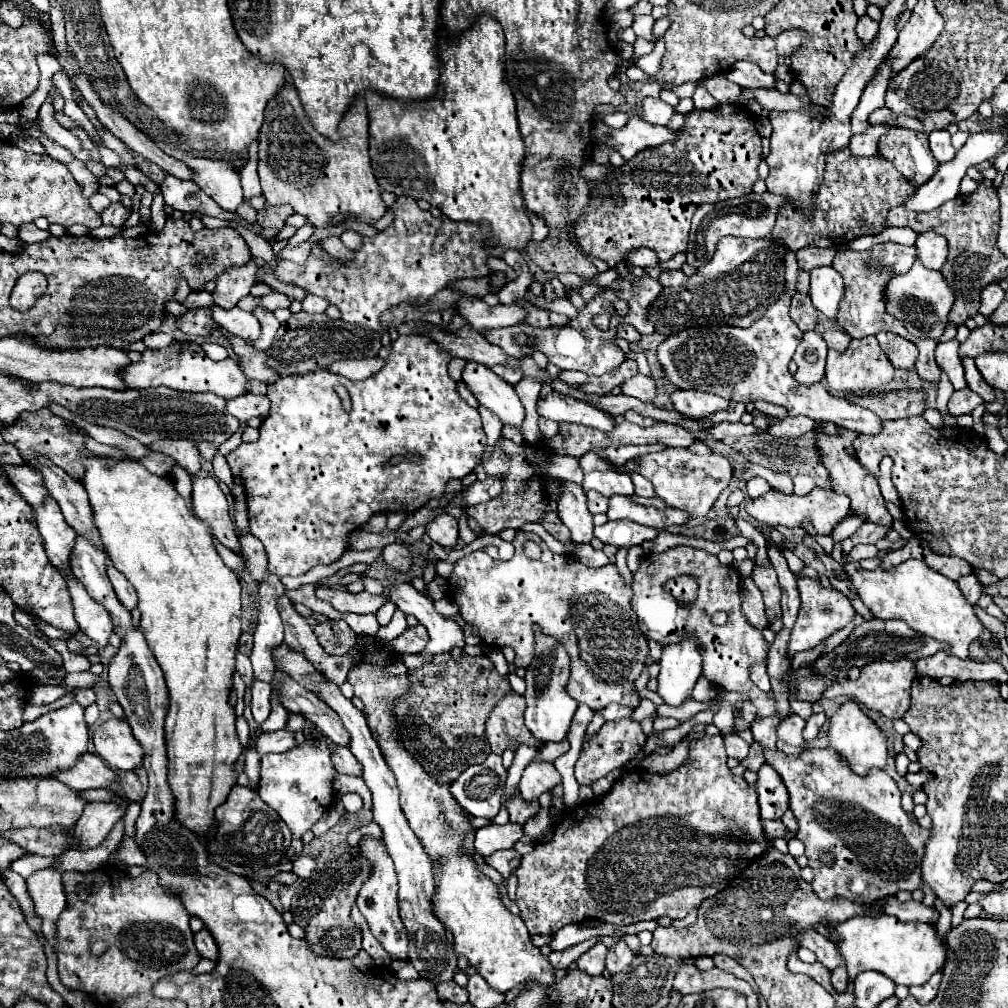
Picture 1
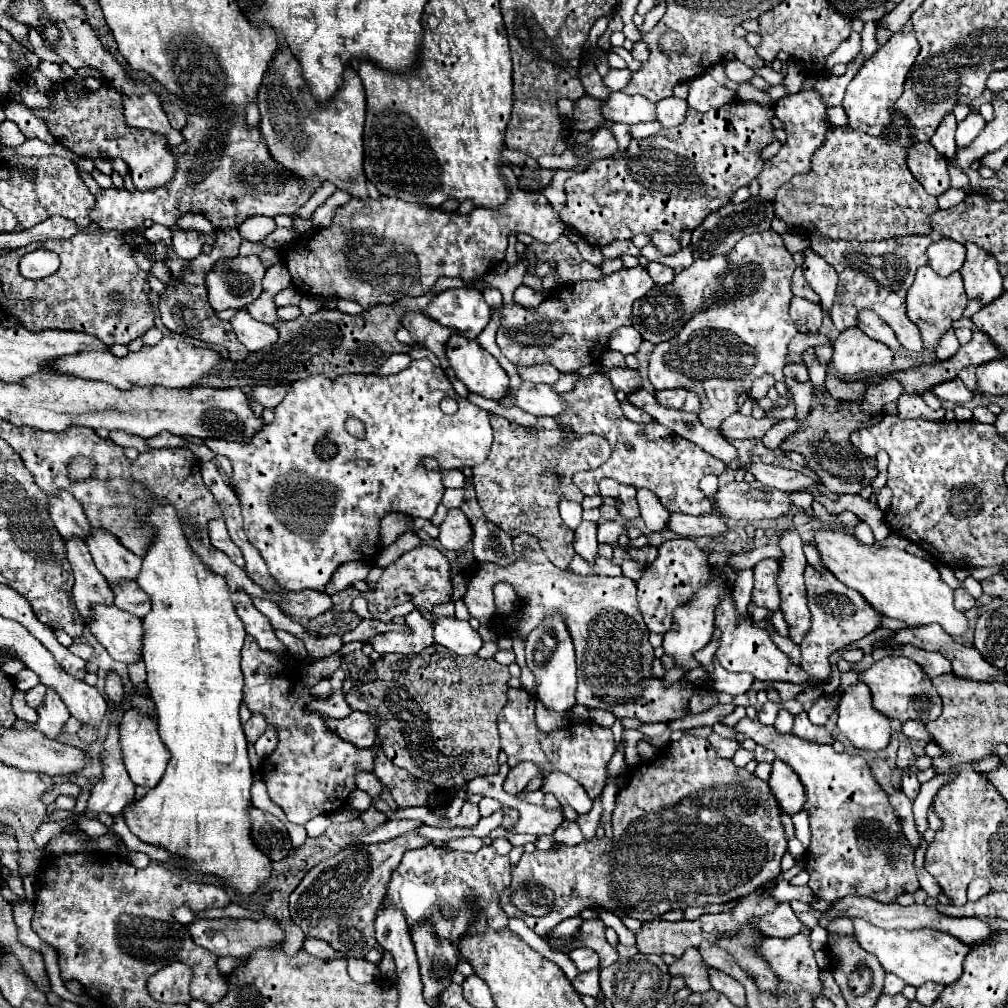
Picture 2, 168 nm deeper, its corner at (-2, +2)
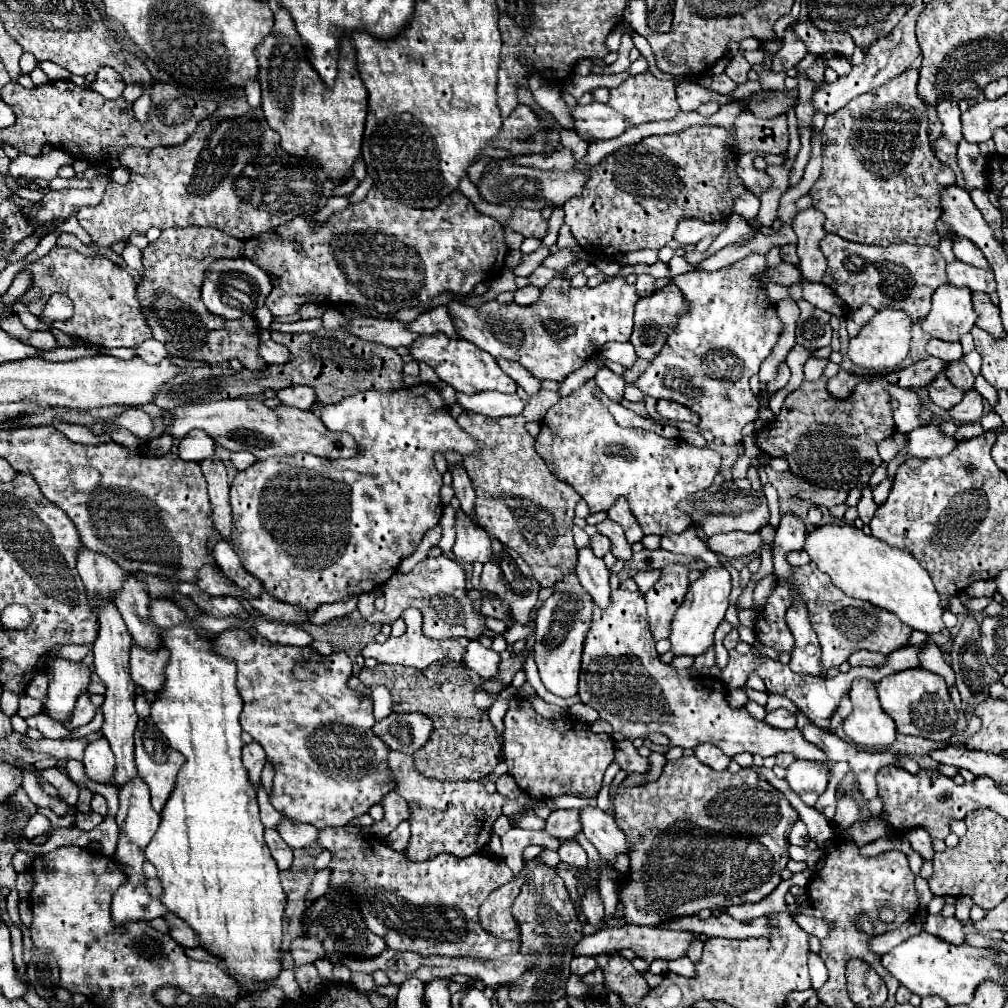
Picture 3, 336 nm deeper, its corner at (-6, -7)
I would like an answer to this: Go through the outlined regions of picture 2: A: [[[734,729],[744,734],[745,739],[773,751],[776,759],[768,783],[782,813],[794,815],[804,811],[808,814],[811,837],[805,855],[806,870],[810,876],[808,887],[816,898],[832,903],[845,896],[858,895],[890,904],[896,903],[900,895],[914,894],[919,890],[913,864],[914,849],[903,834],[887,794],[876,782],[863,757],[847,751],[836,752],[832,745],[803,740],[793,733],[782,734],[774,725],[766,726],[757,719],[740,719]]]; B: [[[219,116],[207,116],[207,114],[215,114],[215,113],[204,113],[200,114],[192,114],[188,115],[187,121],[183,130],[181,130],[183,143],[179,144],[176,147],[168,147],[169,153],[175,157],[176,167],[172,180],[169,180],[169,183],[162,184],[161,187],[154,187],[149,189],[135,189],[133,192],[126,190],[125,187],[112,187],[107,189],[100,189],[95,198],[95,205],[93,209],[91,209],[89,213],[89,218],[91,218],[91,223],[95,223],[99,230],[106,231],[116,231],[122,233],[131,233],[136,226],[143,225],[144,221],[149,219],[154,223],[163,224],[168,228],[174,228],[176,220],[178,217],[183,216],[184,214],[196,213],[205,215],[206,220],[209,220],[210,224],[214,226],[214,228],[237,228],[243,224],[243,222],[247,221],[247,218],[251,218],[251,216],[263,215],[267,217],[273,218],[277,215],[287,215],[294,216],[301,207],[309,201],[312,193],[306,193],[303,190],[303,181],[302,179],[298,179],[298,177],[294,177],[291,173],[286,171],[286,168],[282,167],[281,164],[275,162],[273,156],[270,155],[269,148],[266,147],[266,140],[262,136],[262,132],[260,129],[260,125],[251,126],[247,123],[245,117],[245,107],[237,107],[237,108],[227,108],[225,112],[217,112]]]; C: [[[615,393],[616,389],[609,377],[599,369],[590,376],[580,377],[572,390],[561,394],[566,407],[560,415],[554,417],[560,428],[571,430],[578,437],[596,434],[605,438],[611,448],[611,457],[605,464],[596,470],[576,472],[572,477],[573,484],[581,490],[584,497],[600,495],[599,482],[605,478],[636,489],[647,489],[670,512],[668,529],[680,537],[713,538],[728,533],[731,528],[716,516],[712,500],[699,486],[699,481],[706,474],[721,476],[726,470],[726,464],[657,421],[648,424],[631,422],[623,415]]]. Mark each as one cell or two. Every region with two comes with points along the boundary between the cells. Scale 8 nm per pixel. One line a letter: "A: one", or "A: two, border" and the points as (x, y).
A: two, border (776, 759), (782, 759), (796, 773), (800, 780), (805, 792), (803, 810)
B: one
C: two, border (713, 511), (700, 515), (688, 515), (680, 512), (670, 513)

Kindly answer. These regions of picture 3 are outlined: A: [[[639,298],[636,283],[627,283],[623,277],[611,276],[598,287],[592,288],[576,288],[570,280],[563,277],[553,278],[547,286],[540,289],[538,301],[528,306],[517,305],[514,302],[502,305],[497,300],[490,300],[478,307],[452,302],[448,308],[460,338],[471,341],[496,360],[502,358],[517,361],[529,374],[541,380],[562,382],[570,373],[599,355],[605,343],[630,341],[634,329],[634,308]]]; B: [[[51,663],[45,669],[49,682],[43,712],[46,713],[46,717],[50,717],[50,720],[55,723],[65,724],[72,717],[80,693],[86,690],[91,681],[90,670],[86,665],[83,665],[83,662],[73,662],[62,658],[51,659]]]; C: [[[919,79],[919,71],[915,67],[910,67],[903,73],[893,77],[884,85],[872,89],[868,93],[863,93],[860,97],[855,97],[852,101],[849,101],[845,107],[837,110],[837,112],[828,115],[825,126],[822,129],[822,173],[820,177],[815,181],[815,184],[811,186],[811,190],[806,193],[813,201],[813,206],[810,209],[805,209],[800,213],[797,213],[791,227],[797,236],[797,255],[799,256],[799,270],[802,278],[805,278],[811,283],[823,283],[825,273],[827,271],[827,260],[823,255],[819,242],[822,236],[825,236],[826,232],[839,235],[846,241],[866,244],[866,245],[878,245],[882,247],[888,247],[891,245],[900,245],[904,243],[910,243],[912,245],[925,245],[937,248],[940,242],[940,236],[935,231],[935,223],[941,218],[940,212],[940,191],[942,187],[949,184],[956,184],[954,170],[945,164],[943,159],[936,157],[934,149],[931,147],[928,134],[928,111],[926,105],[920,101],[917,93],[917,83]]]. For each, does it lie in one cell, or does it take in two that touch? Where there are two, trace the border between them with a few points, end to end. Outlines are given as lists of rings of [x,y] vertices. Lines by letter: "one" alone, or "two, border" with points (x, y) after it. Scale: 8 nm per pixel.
A: one
B: one
C: two, border (812, 207), (823, 214), (823, 228), (826, 231)

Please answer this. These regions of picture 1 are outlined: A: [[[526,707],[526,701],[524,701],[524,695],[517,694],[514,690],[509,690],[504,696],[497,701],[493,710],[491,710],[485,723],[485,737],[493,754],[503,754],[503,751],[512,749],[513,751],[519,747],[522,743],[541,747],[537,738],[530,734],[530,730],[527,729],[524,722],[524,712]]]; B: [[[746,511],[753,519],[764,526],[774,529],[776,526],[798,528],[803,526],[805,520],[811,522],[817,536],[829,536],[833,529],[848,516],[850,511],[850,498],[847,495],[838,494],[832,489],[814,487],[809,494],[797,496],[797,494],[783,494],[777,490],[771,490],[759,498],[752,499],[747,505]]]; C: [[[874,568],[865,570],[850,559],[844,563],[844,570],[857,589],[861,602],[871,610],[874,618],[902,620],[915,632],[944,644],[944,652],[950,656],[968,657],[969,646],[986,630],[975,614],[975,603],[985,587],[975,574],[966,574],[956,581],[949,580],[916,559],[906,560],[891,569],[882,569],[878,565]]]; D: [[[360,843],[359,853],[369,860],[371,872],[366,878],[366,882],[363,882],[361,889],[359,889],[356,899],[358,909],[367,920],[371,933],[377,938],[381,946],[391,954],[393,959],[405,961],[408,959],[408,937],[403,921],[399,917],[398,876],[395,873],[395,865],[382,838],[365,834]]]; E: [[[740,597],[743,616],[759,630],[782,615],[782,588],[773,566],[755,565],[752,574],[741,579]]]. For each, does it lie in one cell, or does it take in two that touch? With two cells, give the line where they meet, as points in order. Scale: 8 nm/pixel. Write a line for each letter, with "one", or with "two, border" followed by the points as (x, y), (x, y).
A: one
B: one
C: two, border (956, 581), (962, 595), (974, 605)
D: one
E: two, border (750, 575), (760, 592), (765, 616), (769, 622)

